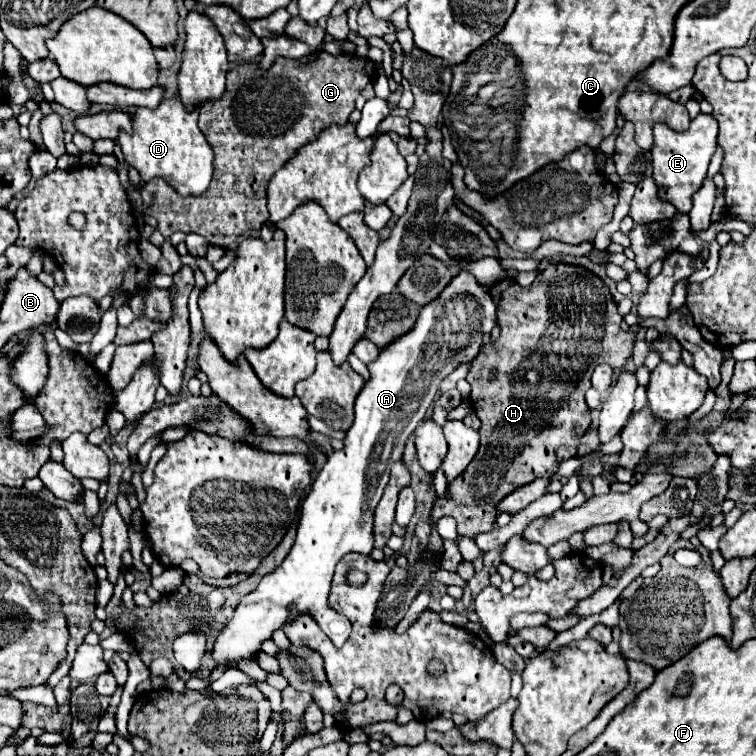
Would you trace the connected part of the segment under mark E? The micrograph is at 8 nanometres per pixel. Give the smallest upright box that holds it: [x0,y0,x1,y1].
[652,114,718,212]

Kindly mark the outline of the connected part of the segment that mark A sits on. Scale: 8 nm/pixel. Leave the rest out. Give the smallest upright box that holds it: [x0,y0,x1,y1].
[214,270,496,666]

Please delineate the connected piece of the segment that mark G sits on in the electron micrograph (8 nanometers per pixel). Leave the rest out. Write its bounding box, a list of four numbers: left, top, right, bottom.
[142,50,376,248]

